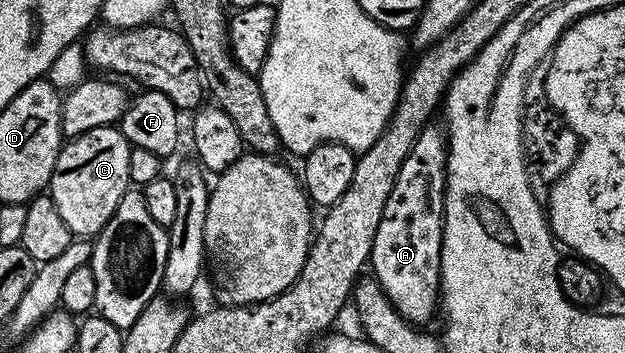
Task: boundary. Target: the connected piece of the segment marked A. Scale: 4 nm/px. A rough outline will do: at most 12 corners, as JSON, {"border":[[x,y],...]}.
{"border":[[447,135],[399,169],[369,267],[398,314],[439,305]]}

